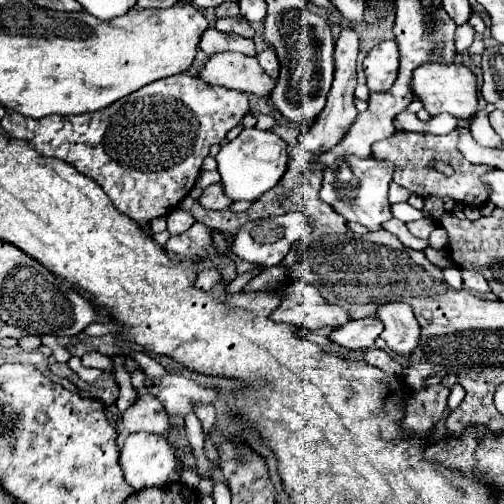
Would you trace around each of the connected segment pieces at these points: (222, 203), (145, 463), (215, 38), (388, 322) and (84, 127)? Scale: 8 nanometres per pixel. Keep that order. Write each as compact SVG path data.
M210 184L208 188L204 188L198 202L202 208L208 208L208 210L226 210L232 204L232 200L226 200L220 184Z
M148 432L130 434L124 442L124 446L120 448L120 466L122 466L126 482L134 490L160 486L160 484L174 482L180 478L180 464L174 454L174 448L166 440L166 436L158 436L158 434L148 434Z
M208 28L202 34L200 48L206 52L206 56L212 56L212 52L224 52L224 50L254 56L254 42L252 40L246 40L236 34L224 34L224 32L218 32L216 28Z
M404 302L386 304L384 308L380 308L378 318L384 322L384 332L380 334L380 338L392 352L408 358L418 346L420 338L420 326L414 318L412 308Z
M180 72L156 80L136 90L134 94L128 94L126 98L120 98L112 106L92 114L46 116L34 120L18 112L6 112L6 116L2 118L2 128L10 138L26 140L40 156L58 158L72 164L80 174L92 178L108 194L120 214L126 214L128 218L144 224L178 208L180 200L192 190L210 146L220 144L226 138L228 130L240 124L248 112L250 106L246 92L206 84L202 78Z

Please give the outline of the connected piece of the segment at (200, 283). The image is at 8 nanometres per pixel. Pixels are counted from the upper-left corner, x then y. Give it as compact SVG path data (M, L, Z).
M210 266L210 268L204 268L204 270L198 274L198 278L194 280L194 286L196 286L198 290L212 290L216 284L220 284L220 280L222 280L220 268Z

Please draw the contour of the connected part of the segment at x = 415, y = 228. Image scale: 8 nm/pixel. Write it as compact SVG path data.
M422 218L422 220L416 220L416 222L408 222L408 230L414 234L414 236L418 236L418 238L428 238L430 236L430 232L436 228L436 224L432 222L432 220L428 220L428 218Z

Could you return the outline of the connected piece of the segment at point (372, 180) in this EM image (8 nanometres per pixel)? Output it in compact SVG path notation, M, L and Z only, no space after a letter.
M346 160L350 168L326 168L320 198L330 204L348 222L358 222L370 232L382 230L382 222L392 218L388 202L388 184L392 182L392 164L376 160Z

